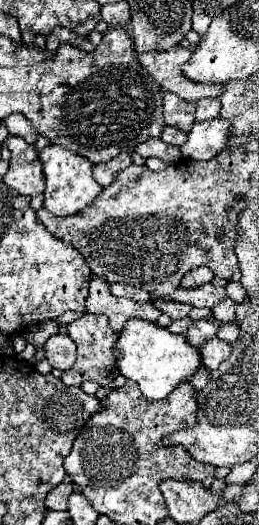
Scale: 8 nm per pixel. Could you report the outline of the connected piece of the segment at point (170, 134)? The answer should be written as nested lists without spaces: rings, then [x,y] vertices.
[[[165,127],[161,139],[169,145],[175,145],[175,147],[181,147],[185,141],[187,141],[187,135],[183,131],[175,131],[173,127]]]

